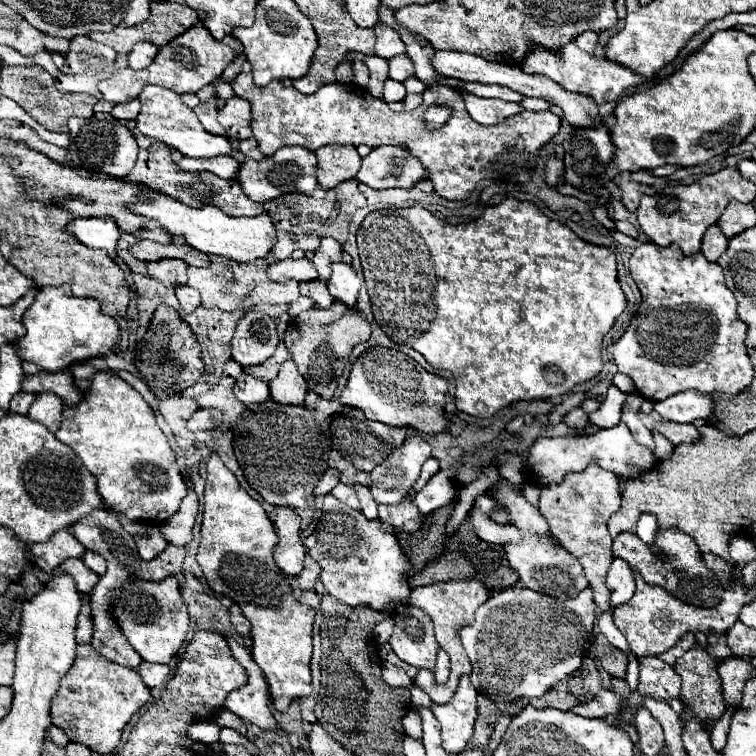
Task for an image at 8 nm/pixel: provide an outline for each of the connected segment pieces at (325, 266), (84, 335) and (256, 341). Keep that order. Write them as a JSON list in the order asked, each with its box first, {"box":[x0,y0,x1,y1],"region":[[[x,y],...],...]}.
[{"box":[314,238,342,282],"region":[[[322,238],[320,248],[314,254],[314,266],[318,270],[318,278],[326,282],[330,278],[330,264],[342,260],[342,246],[334,238]]]},{"box":[16,286,118,372],"region":[[[46,286],[40,288],[34,304],[24,312],[26,336],[16,342],[22,360],[42,366],[46,372],[66,370],[82,360],[100,358],[114,350],[118,342],[118,324],[114,318],[100,312],[100,304],[94,298],[76,298],[70,286]]]},{"box":[232,312,278,368],"region":[[[246,312],[232,338],[232,358],[244,368],[266,362],[278,348],[276,324],[262,312]]]}]

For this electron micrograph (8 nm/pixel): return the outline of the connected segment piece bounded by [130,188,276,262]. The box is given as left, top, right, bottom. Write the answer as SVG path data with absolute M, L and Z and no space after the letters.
M144 188L144 190L148 192L148 200L130 204L130 212L156 220L162 228L166 228L166 232L170 232L170 236L174 236L174 240L186 242L204 254L226 256L234 262L252 262L256 258L264 258L274 246L276 232L268 214L260 214L254 218L230 218L216 206L190 208L174 196L166 196L150 188Z

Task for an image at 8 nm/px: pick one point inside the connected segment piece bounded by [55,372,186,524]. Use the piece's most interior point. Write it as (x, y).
(110, 430)

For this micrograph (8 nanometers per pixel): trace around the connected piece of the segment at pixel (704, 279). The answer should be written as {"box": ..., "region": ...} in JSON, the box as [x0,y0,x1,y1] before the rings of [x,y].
{"box":[612,242,754,402],"region":[[[646,242],[630,256],[630,272],[642,292],[642,304],[624,336],[612,346],[612,358],[618,372],[630,376],[636,390],[652,402],[664,400],[676,392],[700,390],[706,394],[742,392],[754,378],[754,370],[744,346],[746,324],[736,314],[736,298],[724,282],[724,272],[716,262],[708,262],[702,252],[684,256],[676,244],[658,246]]]}

